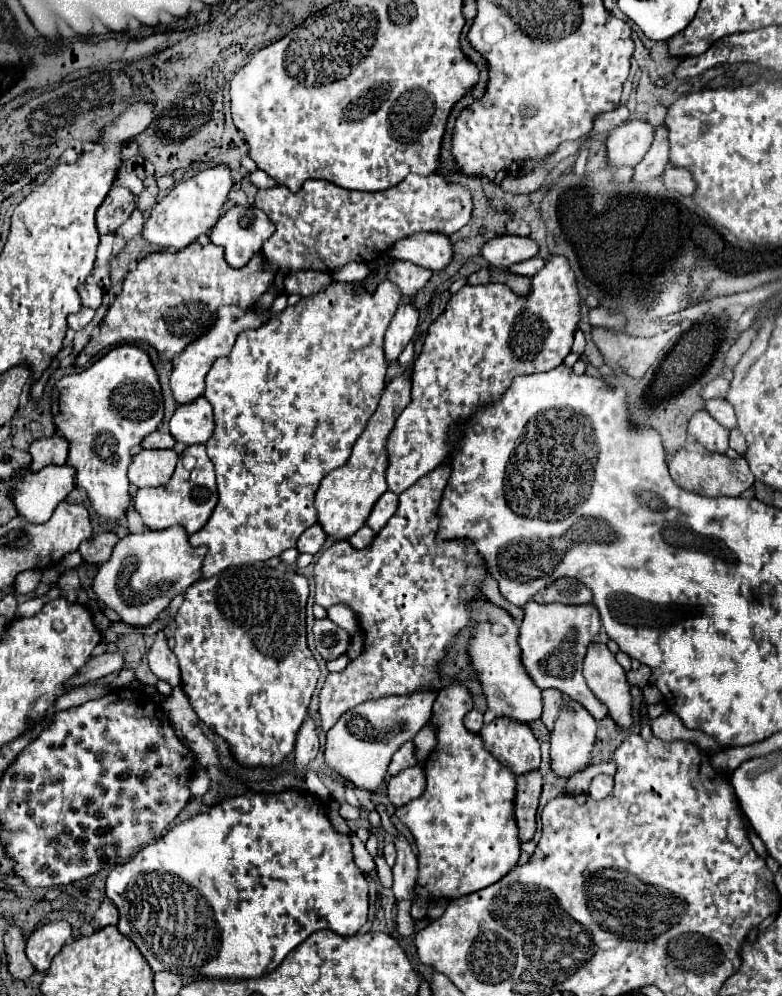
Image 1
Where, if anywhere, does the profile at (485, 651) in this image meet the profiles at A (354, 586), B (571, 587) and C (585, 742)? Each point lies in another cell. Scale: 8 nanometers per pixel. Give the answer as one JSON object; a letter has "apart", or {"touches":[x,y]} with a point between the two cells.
{"A":{"touches":[470,606]},"B":"apart","C":{"touches":[542,704]}}

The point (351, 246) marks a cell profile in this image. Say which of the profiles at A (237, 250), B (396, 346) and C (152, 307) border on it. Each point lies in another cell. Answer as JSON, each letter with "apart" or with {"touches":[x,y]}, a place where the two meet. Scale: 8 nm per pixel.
{"A":{"touches":[269,220]},"B":"apart","C":{"touches":[263,264]}}

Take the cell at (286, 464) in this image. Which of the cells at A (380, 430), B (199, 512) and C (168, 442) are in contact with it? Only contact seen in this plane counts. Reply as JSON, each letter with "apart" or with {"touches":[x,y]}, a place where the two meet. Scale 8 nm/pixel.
{"A":{"touches":[349,455]},"B":{"touches":[217,491]},"C":"apart"}

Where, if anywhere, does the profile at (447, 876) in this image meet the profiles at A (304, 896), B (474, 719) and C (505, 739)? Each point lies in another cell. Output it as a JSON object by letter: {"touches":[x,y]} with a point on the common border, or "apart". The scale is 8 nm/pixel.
{"A":"apart","B":{"touches":[465,725]},"C":{"touches":[495,758]}}

